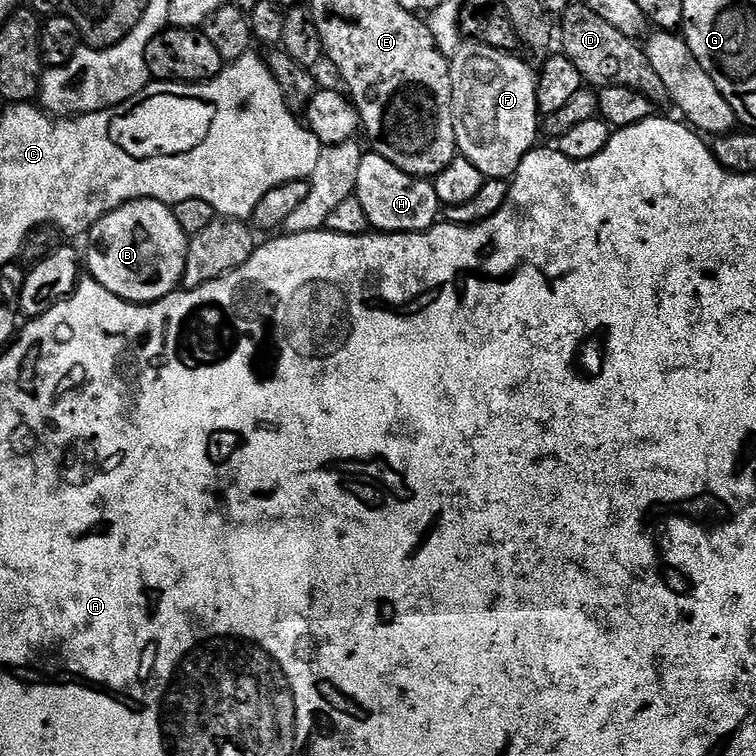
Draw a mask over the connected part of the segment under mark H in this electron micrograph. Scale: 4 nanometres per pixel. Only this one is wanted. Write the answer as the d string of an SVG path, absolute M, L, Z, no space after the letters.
M371 150L365 151L362 163L358 166L355 195L366 210L369 225L380 234L426 232L442 216L442 205L431 179L406 174L398 170L394 162Z

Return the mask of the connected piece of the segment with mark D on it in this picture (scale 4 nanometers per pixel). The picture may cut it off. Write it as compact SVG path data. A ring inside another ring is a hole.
M572 2L563 12L558 28L562 33L563 55L572 59L574 66L578 66L578 70L584 75L584 79L589 85L607 86L613 83L614 76L612 76L612 71L620 67L619 83L629 86L637 83L636 72L632 68L642 64L641 57L639 55L637 55L638 57L616 56L616 48L621 48L624 52L631 50L632 44L634 44L633 37L622 34L614 26L610 26L610 22L606 22L606 18L598 18L598 14L594 14L594 10L590 10L582 2Z

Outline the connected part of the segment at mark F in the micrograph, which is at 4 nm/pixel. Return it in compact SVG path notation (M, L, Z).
M473 39L461 43L457 52L450 57L450 103L456 118L456 147L459 155L474 162L474 166L478 166L478 170L482 170L484 177L490 180L508 180L515 176L525 154L537 147L536 132L538 136L542 128L542 113L536 105L537 73L531 68L531 63L523 64L518 57L519 55L509 54L501 48L491 48Z

